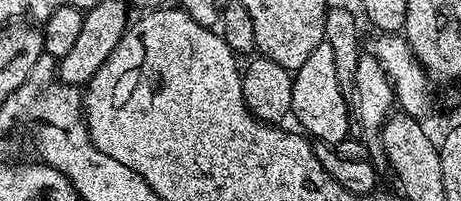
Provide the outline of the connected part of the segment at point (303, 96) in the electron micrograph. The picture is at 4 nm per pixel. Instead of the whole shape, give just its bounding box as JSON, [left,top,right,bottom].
[292,42,351,144]

